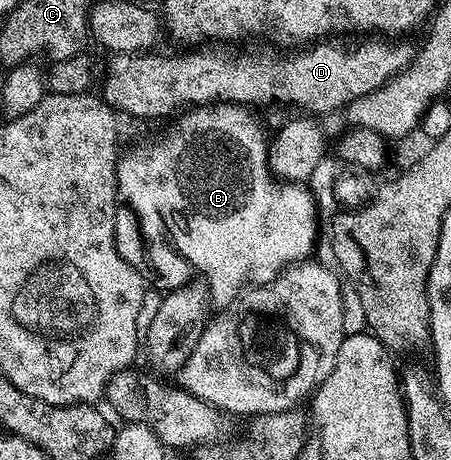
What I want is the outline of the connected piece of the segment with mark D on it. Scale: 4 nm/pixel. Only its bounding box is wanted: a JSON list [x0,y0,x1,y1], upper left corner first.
[101,38,416,120]

